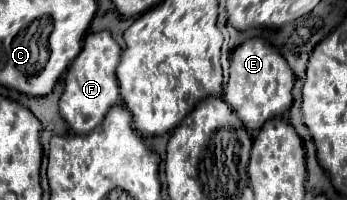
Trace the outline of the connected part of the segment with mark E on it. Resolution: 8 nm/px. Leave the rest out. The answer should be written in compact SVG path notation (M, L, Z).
M252 37L238 45L230 55L230 77L224 87L224 101L236 109L248 129L260 129L268 117L284 115L292 105L294 75L278 49L262 37Z

